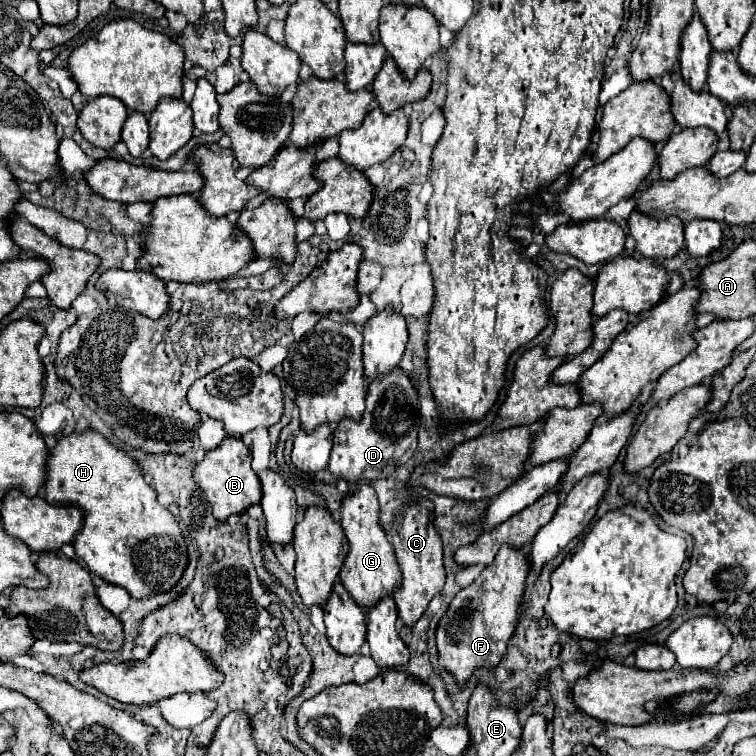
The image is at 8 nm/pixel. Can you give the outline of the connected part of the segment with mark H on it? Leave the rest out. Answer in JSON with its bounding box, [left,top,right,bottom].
[45,428,187,598]

